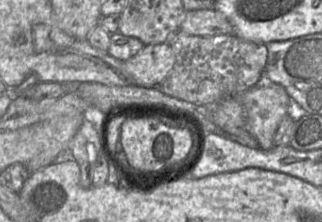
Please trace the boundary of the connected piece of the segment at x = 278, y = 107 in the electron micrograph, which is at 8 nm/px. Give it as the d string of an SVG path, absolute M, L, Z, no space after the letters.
M265 75L262 76L256 86L238 96L246 114L246 129L255 137L258 147L268 150L274 146L275 132L283 120L288 116L288 108L291 98L285 88L271 82Z

